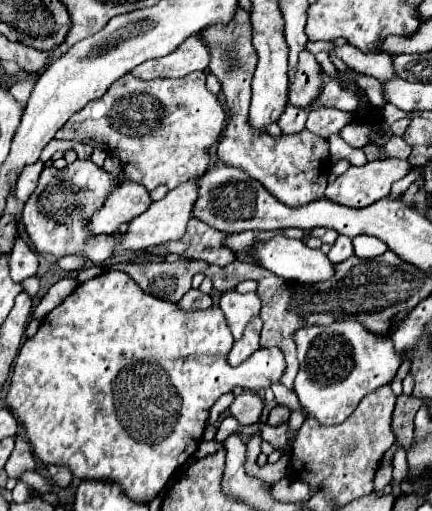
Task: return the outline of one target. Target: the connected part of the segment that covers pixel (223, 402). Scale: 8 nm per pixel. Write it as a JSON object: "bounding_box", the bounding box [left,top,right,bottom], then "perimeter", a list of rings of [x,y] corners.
{"bounding_box":[210,393,234,423],"perimeter":[[[226,393],[226,395],[222,395],[216,403],[214,403],[214,407],[210,409],[210,423],[216,423],[218,421],[218,415],[224,411],[224,409],[228,409],[228,405],[234,401],[234,393]]]}

